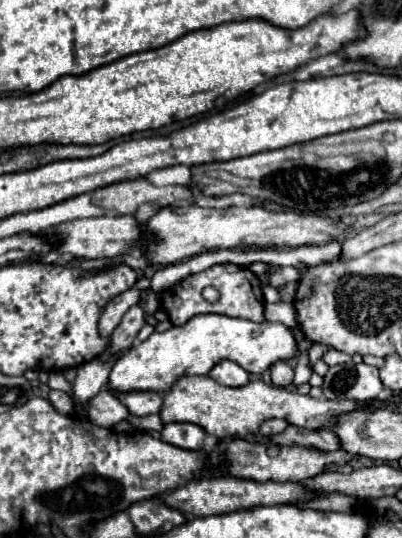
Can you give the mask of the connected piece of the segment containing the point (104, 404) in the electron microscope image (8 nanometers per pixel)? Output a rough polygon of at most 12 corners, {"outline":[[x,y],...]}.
{"outline":[[107,390],[87,404],[89,420],[111,428],[131,416]]}

